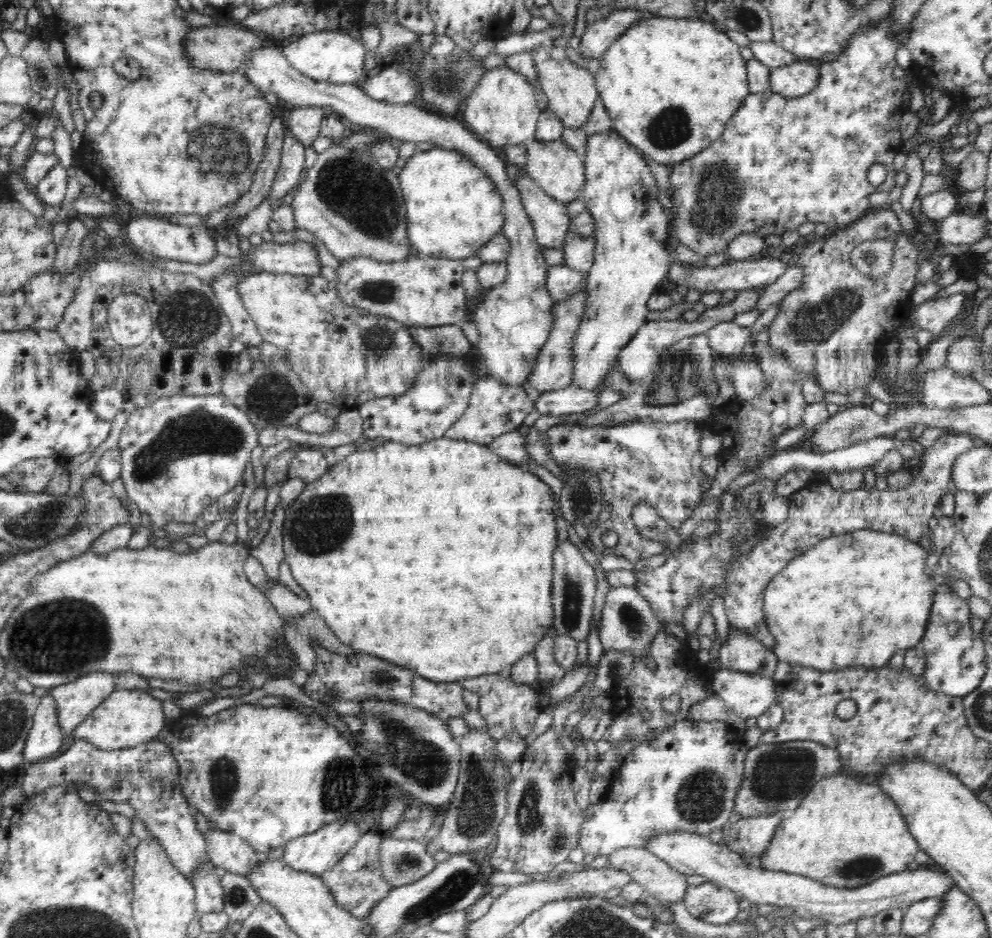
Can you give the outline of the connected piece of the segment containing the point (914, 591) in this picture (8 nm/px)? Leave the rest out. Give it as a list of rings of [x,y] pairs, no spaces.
[[[864,528],[864,530],[845,532],[842,535],[834,535],[830,538],[820,540],[818,544],[804,552],[804,556],[796,556],[794,560],[788,563],[782,572],[770,580],[763,594],[764,622],[770,633],[774,637],[774,648],[772,649],[780,662],[788,662],[792,665],[802,664],[802,666],[815,668],[817,671],[832,671],[832,666],[838,666],[838,669],[846,666],[866,667],[867,669],[880,668],[889,665],[889,660],[896,654],[906,648],[910,649],[916,646],[922,640],[926,626],[928,626],[931,606],[936,594],[935,581],[928,582],[928,576],[924,568],[927,566],[927,560],[930,552],[919,543],[905,539],[897,534],[887,532],[878,532]]]

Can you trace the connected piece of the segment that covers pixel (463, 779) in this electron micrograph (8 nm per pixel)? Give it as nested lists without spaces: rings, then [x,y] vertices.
[[[474,728],[459,739],[461,755],[458,780],[438,835],[438,843],[451,855],[469,854],[493,847],[500,823],[507,814],[509,803],[506,794],[513,778],[509,766],[498,759],[496,742],[487,732]]]

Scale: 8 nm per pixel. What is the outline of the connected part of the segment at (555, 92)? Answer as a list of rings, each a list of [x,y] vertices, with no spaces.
[[[542,45],[532,48],[529,53],[537,70],[538,89],[548,97],[547,108],[556,113],[565,128],[570,130],[582,128],[582,124],[586,122],[599,99],[595,75],[572,62],[564,47]]]

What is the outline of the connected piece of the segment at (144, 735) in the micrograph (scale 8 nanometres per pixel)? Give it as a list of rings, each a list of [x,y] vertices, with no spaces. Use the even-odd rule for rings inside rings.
[[[116,689],[74,729],[72,740],[84,739],[104,750],[130,748],[156,739],[164,728],[164,722],[166,717],[160,699],[152,697],[144,690]]]

